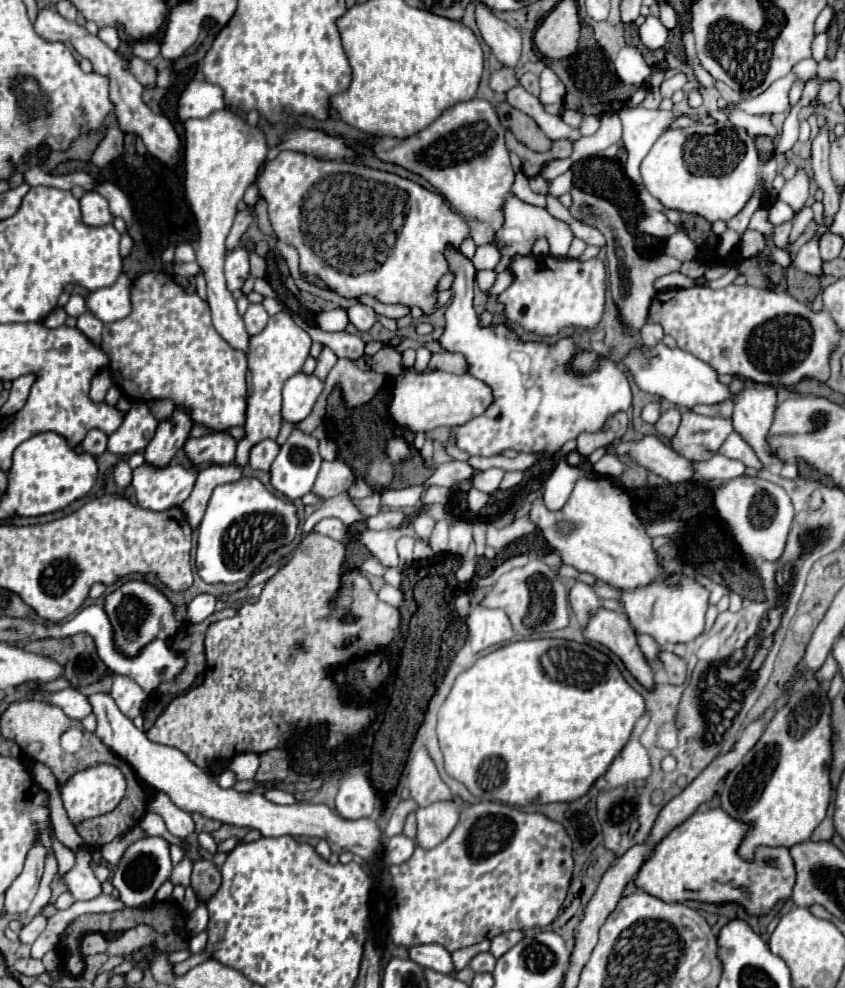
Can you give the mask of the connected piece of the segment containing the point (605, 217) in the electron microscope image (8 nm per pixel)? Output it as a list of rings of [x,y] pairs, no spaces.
[[[571,187],[571,207],[569,207],[569,213],[573,219],[577,221],[583,221],[587,225],[593,225],[597,227],[603,237],[605,237],[605,249],[607,249],[607,271],[609,271],[609,289],[611,289],[611,299],[619,311],[619,321],[625,325],[627,333],[639,333],[643,323],[645,323],[645,317],[647,317],[647,309],[651,305],[651,299],[655,297],[655,279],[667,275],[667,273],[673,273],[673,271],[679,271],[679,265],[681,261],[671,257],[671,263],[669,267],[665,265],[657,265],[657,263],[649,263],[647,259],[643,259],[637,251],[635,251],[635,237],[627,231],[627,225],[619,213],[619,209],[607,201],[607,199],[599,199],[595,195],[589,195],[589,193],[583,193],[581,189],[577,187]]]

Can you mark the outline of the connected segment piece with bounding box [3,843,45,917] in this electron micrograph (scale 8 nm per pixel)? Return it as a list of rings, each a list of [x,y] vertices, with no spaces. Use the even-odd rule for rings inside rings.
[[[39,843],[29,851],[23,873],[11,883],[11,887],[5,893],[3,903],[3,915],[25,915],[31,907],[31,901],[39,889],[39,881],[43,875],[43,863],[45,863],[45,851],[39,847]]]

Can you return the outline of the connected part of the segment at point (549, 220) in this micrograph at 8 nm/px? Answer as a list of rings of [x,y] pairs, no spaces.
[[[507,195],[505,203],[503,203],[503,215],[505,215],[505,223],[503,227],[495,233],[497,237],[497,247],[501,249],[501,263],[497,265],[499,271],[509,269],[509,263],[515,255],[531,255],[531,249],[535,245],[537,239],[549,239],[549,247],[551,247],[551,255],[557,259],[565,259],[567,257],[567,249],[573,241],[573,231],[569,227],[569,223],[553,217],[545,207],[537,207],[531,203],[521,201],[517,195]]]

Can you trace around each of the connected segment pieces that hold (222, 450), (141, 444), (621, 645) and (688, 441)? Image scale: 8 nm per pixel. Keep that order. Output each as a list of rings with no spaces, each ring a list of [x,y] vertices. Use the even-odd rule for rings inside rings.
[[[213,433],[207,437],[189,437],[183,451],[193,465],[215,463],[229,465],[235,459],[235,439],[227,433]]]
[[[135,401],[125,415],[121,427],[109,435],[107,451],[115,455],[131,455],[143,451],[151,441],[158,421],[143,401]]]
[[[599,609],[595,617],[591,617],[591,623],[583,629],[585,639],[595,641],[611,649],[623,665],[629,669],[629,673],[645,687],[645,689],[655,689],[653,681],[653,669],[643,657],[635,631],[629,625],[625,613],[621,611],[609,611],[609,609]]]
[[[685,411],[681,415],[681,425],[671,437],[669,445],[675,453],[691,461],[705,461],[719,451],[731,431],[731,419],[705,417],[693,411]]]

